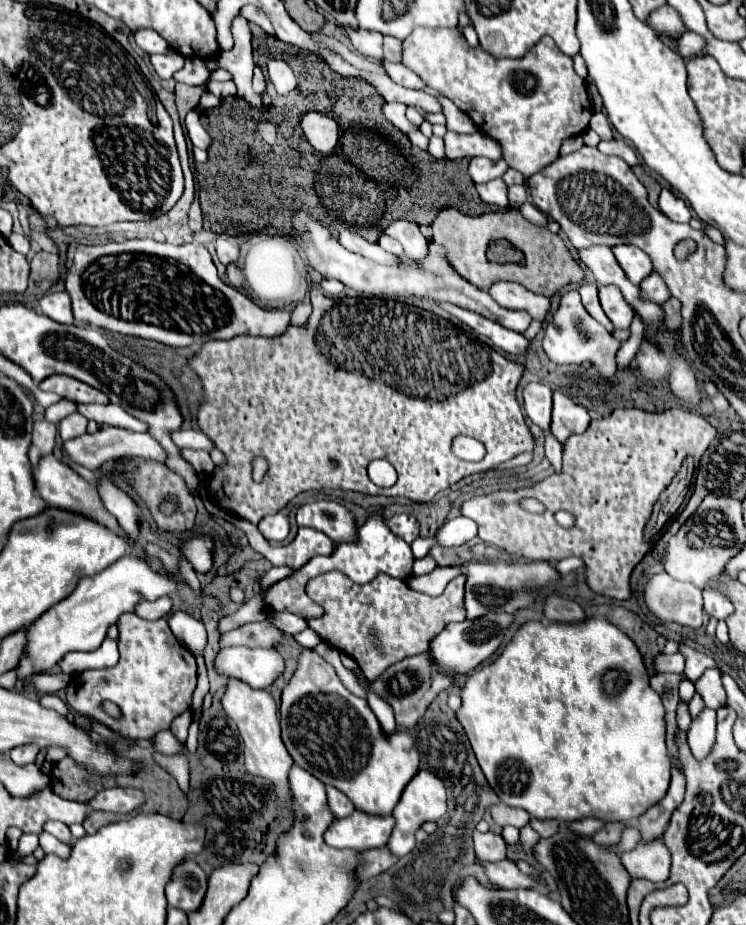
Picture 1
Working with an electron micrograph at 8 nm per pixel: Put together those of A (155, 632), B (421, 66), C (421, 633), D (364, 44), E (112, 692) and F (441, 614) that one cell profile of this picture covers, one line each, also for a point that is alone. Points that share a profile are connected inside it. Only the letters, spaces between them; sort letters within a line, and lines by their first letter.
A E
B
C F
D

